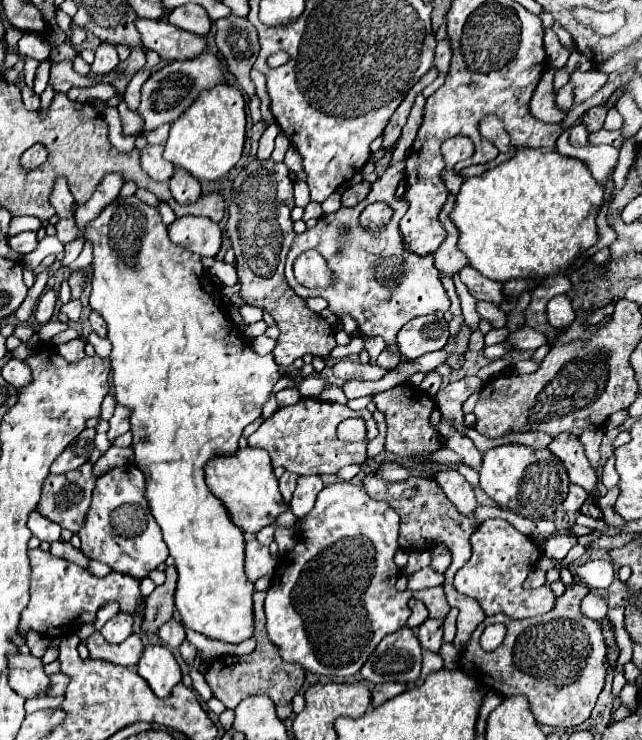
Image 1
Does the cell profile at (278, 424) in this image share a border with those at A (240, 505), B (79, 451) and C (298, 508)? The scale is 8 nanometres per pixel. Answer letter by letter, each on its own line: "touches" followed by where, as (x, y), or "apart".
A: touches (266, 450)
B: apart
C: touches (310, 474)

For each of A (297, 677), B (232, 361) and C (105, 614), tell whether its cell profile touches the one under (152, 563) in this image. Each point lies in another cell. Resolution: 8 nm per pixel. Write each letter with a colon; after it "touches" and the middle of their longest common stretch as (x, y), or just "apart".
A: apart
B: touches (149, 507)
C: apart

